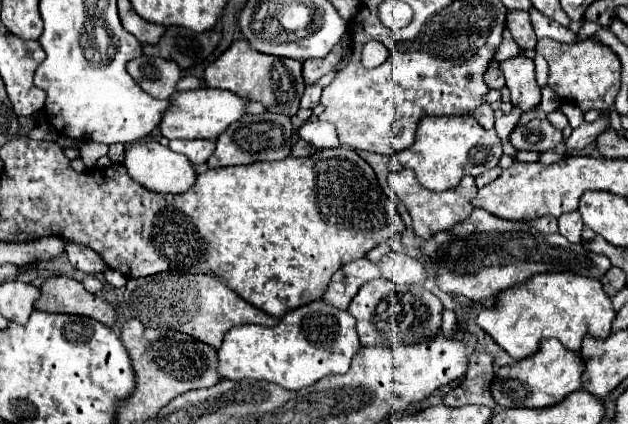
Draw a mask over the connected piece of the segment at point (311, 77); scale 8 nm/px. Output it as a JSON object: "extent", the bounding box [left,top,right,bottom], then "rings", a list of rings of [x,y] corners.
{"extent":[302,39,345,85],"rings":[[[342,39],[330,53],[326,59],[306,59],[304,65],[302,65],[302,75],[304,75],[304,81],[310,85],[310,83],[316,83],[322,75],[326,75],[328,71],[332,71],[340,59],[342,59],[342,53],[344,53],[345,39]]]}

